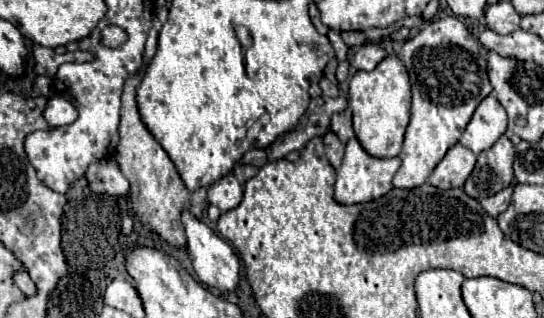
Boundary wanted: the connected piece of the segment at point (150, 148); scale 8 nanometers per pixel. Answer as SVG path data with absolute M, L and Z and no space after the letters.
M154 24L150 34L148 34L148 40L146 40L146 46L144 46L144 54L142 54L142 68L132 74L126 84L124 84L124 94L122 94L122 112L120 112L120 126L118 126L118 132L120 132L120 142L116 146L116 160L120 164L120 170L124 172L124 176L128 178L130 182L130 202L126 202L126 198L120 198L120 206L126 208L130 206L132 212L136 216L140 216L140 220L154 232L160 234L160 238L168 240L170 244L174 246L184 246L186 244L186 236L184 236L184 228L182 228L182 222L180 222L180 210L188 206L188 210L194 214L194 216L202 216L202 210L206 206L206 188L198 188L196 192L190 192L180 174L176 172L172 160L168 158L166 150L156 142L156 138L150 134L150 130L144 126L142 118L140 118L140 112L138 112L138 106L136 106L136 88L144 76L144 70L150 62L150 58L156 54L156 46L158 46L158 32L160 32L162 24Z

